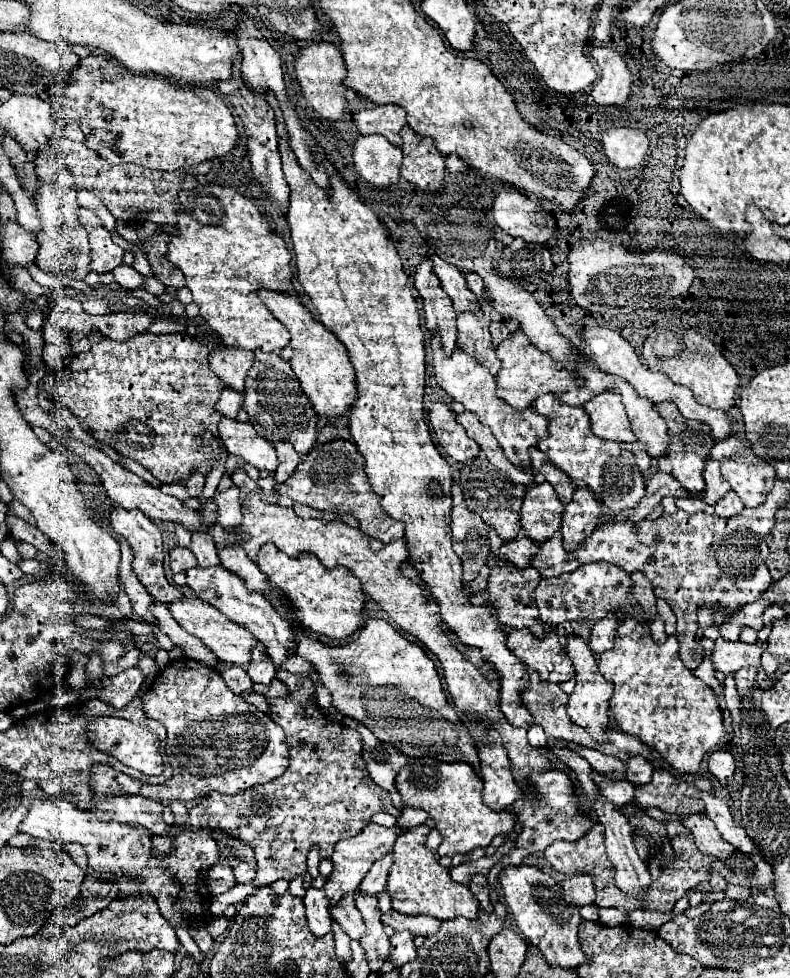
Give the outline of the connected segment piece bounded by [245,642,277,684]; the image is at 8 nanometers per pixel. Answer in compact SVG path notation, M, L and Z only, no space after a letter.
M257 642L251 650L251 662L245 666L247 668L247 674L251 676L253 682L259 682L259 684L269 684L273 678L275 678L275 668L273 668L273 662L271 658L267 658L267 650L263 650L263 644Z

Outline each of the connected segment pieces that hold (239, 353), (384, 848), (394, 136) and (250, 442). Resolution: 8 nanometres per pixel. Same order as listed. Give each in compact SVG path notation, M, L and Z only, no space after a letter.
M213 348L209 352L209 366L211 370L231 388L237 392L243 392L243 384L247 378L247 372L253 364L253 352L241 350L241 348Z
M369 824L363 828L361 834L353 836L353 838L345 838L335 844L335 850L333 850L333 856L331 856L331 862L333 862L334 870L329 880L335 882L343 895L347 892L355 892L359 882L363 880L363 876L367 874L367 870L371 868L371 864L379 858L383 858L383 854L391 852L397 836L401 834L401 830L397 826L393 828L383 828L383 826L375 826L375 824Z
M395 104L371 106L355 116L361 134L383 134L393 146L401 146L399 130L407 124L405 110Z
M223 418L219 422L219 436L227 448L229 454L241 456L255 468L265 468L269 472L275 472L279 466L275 448L269 440L261 438L251 422L237 422L233 418Z

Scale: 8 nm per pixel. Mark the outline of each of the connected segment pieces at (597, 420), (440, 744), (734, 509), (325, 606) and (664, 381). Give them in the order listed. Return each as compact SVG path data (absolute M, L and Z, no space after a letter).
M617 390L601 392L599 396L591 398L591 402L585 402L583 408L591 418L591 432L597 438L615 440L615 442L637 440L629 426L629 420L627 420L627 414Z
M369 618L359 636L339 648L329 648L307 636L299 642L299 656L307 660L321 676L321 684L331 692L333 706L345 716L365 724L381 742L389 742L407 756L429 756L441 762L467 762L479 772L479 756L469 730L461 722L457 710L447 702L441 678L433 660L413 642L403 638L391 624L379 618Z
M735 492L725 494L717 504L715 504L715 514L721 518L733 518L743 510L743 502Z
M263 544L259 550L259 568L269 576L275 588L283 590L293 604L295 618L311 632L323 634L335 640L343 640L361 628L363 602L367 596L363 592L361 580L347 572L345 568L327 570L315 556L303 554L301 558L289 558L277 546Z
M589 328L583 332L583 354L593 360L603 372L611 374L611 376L619 376L623 378L625 382L629 382L637 394L641 398L647 398L651 400L653 404L661 404L665 400L671 400L677 404L679 412L689 418L689 420L699 420L699 422L705 422L711 426L711 434L715 440L723 440L727 436L731 436L731 424L727 420L727 414L723 410L713 410L713 408L707 408L703 404L697 404L697 400L693 398L691 390L685 388L685 386L677 386L673 384L665 374L661 372L651 372L645 364L639 362L639 356L635 354L635 350L631 348L631 344L621 338L615 330L609 330L609 328Z

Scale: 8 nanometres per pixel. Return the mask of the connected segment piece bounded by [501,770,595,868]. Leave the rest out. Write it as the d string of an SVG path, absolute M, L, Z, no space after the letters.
M551 770L551 772L533 774L533 784L535 784L539 802L525 796L513 804L513 808L515 808L513 812L515 812L517 820L521 822L523 830L521 830L515 846L505 854L505 858L501 858L503 868L519 866L523 862L523 858L527 858L535 852L543 852L555 840L579 840L581 834L587 834L587 830L591 830L595 826L595 818L581 812L579 800L573 790L573 780L567 772Z

